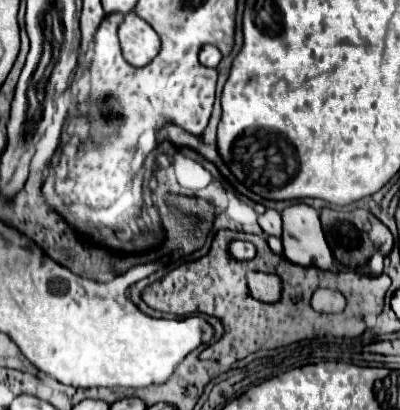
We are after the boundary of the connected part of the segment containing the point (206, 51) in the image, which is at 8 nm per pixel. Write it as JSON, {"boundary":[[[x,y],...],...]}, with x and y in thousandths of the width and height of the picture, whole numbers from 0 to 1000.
{"boundary":[[[508,112],[498,127],[498,151],[508,161],[528,161],[538,166],[553,151],[553,127],[538,112]]]}

